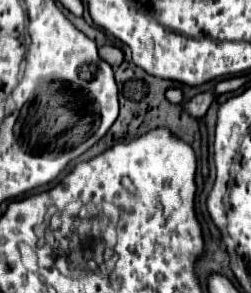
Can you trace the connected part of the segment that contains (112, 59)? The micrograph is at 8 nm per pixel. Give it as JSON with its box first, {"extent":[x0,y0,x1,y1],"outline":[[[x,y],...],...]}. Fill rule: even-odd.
{"extent":[100,46,124,70],"outline":[[[102,46],[102,48],[100,48],[100,58],[106,60],[106,62],[116,70],[116,68],[122,64],[124,54],[122,54],[122,50],[116,48],[116,46]]]}

